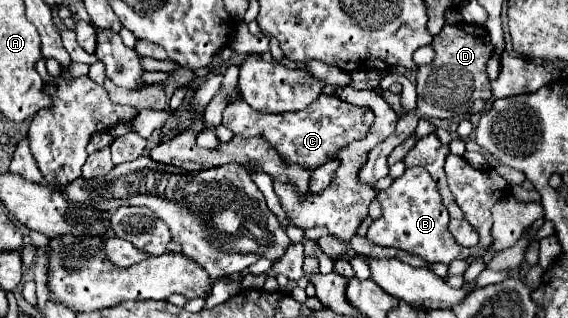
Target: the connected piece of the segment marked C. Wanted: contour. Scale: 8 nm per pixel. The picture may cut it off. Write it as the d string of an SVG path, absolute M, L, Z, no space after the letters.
M320 96L312 106L300 112L288 112L288 114L260 114L252 106L248 106L244 100L234 100L226 106L222 124L232 130L234 134L242 136L262 136L268 140L278 154L288 164L300 164L308 170L314 170L322 166L324 162L332 160L332 156L346 146L348 142L360 140L368 134L368 126L372 124L372 112L352 106L348 102L340 102L336 96Z

